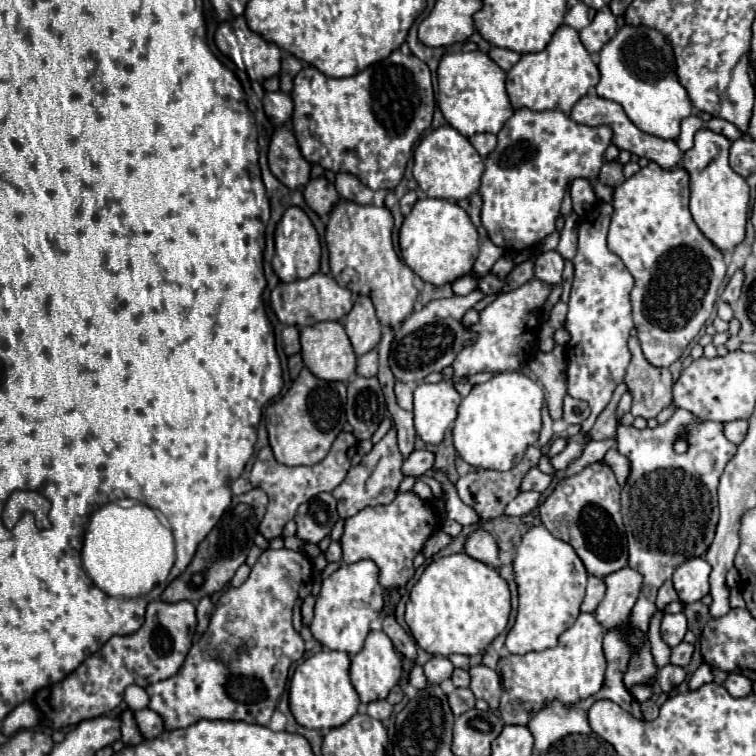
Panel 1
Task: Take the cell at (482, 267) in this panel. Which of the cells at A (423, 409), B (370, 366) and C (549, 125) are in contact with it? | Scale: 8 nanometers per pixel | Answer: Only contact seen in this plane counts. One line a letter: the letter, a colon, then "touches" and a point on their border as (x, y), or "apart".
A: apart
B: apart
C: touches (496, 244)

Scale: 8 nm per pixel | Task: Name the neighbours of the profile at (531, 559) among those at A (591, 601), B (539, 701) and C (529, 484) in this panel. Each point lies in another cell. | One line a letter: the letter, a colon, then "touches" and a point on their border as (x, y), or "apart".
A: touches (585, 593)
B: touches (545, 648)
C: apart

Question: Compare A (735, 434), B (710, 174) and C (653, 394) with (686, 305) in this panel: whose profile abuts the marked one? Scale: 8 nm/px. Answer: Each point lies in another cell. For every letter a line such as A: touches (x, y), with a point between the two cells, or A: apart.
A: apart
B: touches (694, 219)
C: touches (646, 358)

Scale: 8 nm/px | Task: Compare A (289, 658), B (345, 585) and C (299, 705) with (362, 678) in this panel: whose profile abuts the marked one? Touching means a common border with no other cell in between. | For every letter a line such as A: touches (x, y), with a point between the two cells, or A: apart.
A: apart
B: touches (363, 643)
C: touches (352, 683)

